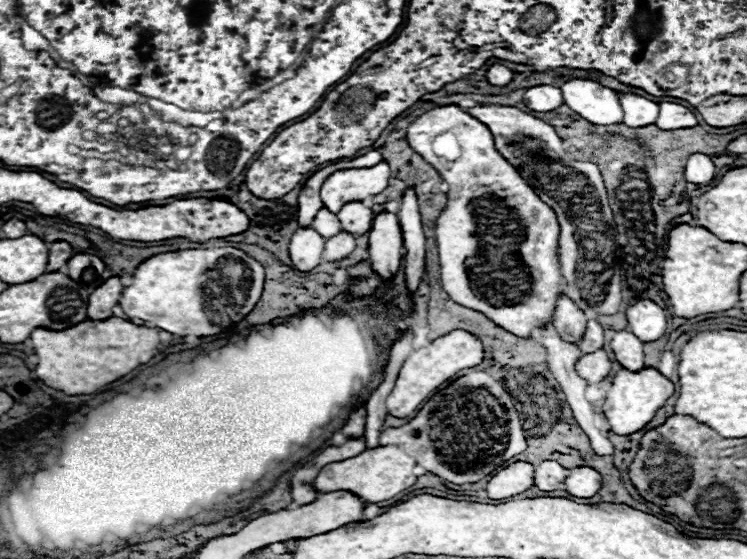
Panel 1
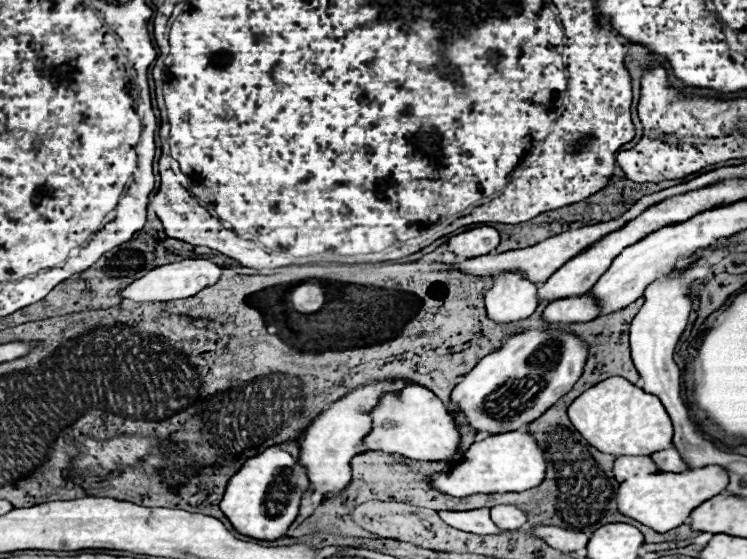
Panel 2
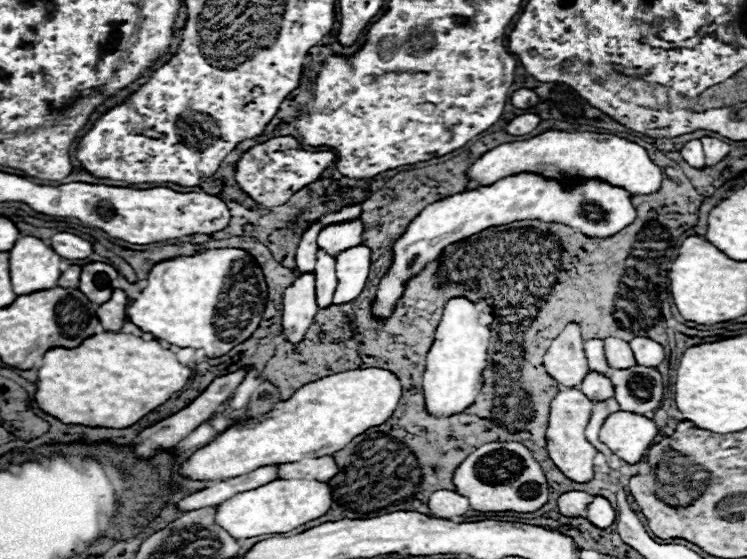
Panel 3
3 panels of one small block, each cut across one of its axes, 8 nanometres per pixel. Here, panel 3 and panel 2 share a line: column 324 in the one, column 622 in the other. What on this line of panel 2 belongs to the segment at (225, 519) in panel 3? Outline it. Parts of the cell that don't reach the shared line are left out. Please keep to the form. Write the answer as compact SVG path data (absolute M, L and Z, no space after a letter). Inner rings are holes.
M716 464L704 468L690 468L686 472L656 472L646 476L632 476L620 484L616 502L624 516L640 520L656 532L668 532L686 524L690 512L696 510L702 502L710 500L716 494L722 494L728 486L728 480L728 472Z

